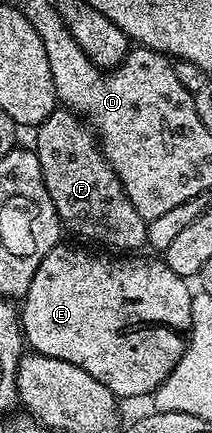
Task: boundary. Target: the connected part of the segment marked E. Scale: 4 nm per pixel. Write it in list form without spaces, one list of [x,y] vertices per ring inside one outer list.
[[[59,243],[57,246],[49,251],[47,257],[40,263],[40,268],[37,269],[36,275],[32,279],[32,284],[29,285],[29,289],[26,292],[20,309],[20,318],[22,321],[23,336],[25,342],[31,347],[37,354],[56,357],[58,360],[68,361],[69,364],[77,365],[80,369],[84,369],[86,373],[96,378],[96,381],[100,381],[105,388],[109,389],[115,398],[136,399],[146,395],[151,396],[158,387],[165,381],[170,375],[175,365],[179,363],[180,357],[185,351],[186,337],[191,327],[191,313],[192,313],[192,299],[193,292],[190,291],[187,283],[189,283],[183,276],[173,273],[172,269],[168,268],[165,260],[158,259],[144,259],[141,255],[106,255],[102,256],[98,253],[94,253],[90,249],[90,252],[84,249],[78,249],[74,245],[65,245],[65,243]]]

